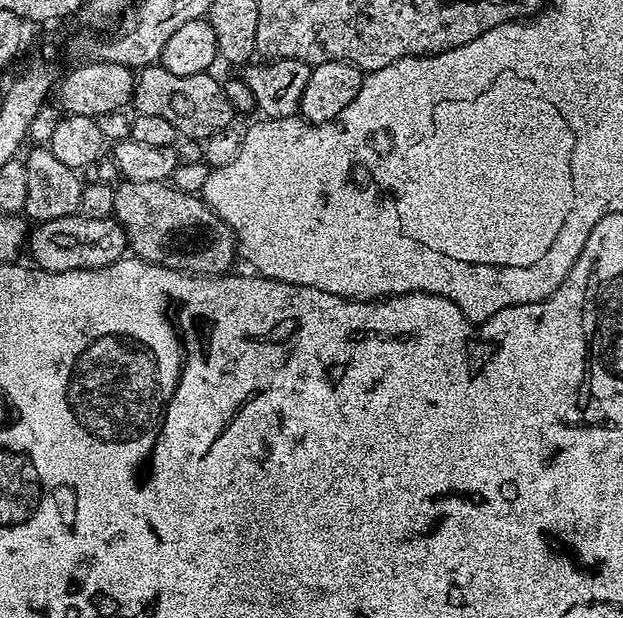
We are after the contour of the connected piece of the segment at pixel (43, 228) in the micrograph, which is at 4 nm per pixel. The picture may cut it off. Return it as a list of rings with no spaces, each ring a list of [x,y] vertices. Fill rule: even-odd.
[[[77,214],[45,220],[31,229],[26,241],[27,255],[32,255],[31,263],[47,272],[105,268],[121,259],[127,248],[128,239],[124,236],[124,227],[112,216],[86,218]]]

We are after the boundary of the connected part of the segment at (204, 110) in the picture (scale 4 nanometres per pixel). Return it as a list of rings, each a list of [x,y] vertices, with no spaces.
[[[149,66],[139,69],[136,76],[134,108],[139,114],[158,114],[174,126],[181,137],[189,140],[207,141],[207,136],[215,134],[234,119],[230,102],[224,93],[223,83],[215,80],[208,72],[183,76],[170,74],[162,66]]]

